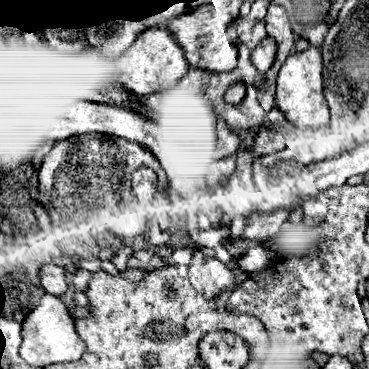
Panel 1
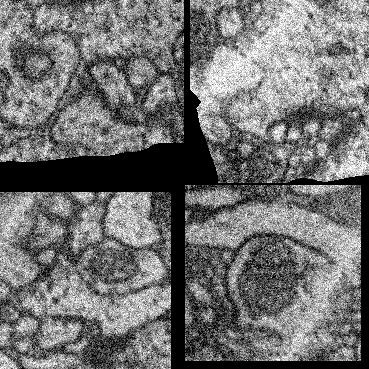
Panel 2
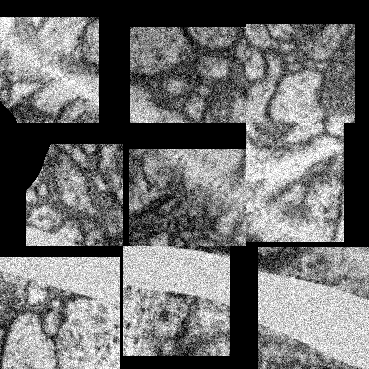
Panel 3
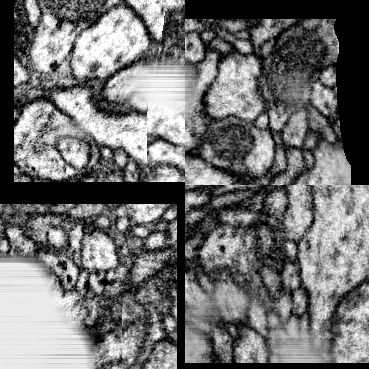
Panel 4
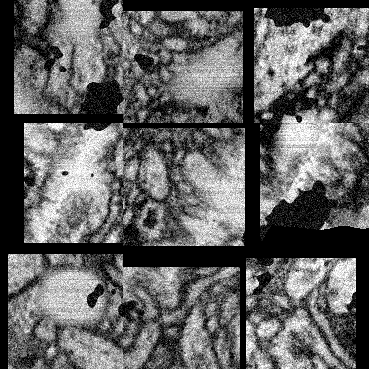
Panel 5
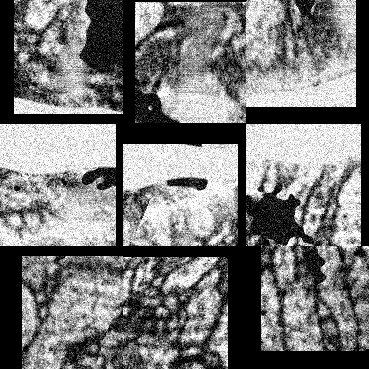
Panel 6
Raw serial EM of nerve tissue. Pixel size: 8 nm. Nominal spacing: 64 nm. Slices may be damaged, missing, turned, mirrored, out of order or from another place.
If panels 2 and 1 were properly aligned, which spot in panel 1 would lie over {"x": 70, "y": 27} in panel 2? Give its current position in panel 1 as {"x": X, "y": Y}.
{"x": 260, "y": 318}

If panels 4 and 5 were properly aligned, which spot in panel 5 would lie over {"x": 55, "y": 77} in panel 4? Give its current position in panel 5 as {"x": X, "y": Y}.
{"x": 310, "y": 301}

